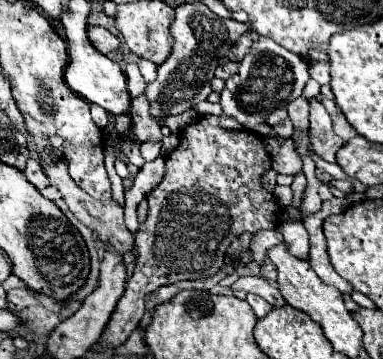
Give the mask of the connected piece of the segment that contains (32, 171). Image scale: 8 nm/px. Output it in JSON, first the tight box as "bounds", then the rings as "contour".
{"bounds":[24,158,48,190],"contour":[[[30,158],[30,160],[28,160],[24,174],[26,174],[28,182],[32,182],[38,190],[42,190],[42,188],[48,186],[48,180],[46,180],[46,176],[44,176],[44,172],[42,172],[42,168],[40,168],[40,162],[38,162],[36,158]]]}

